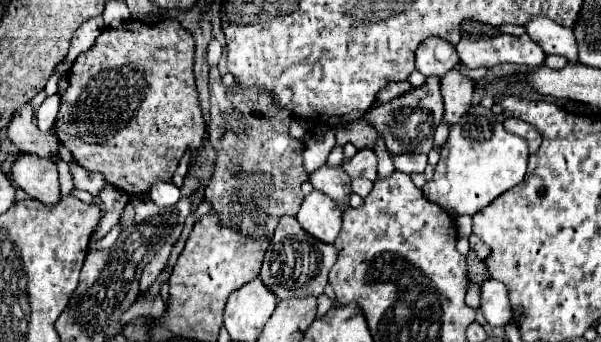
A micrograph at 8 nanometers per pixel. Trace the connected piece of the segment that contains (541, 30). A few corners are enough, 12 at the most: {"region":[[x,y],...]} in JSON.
{"region":[[534,17],[526,33],[546,53],[576,63],[576,39],[568,27]]}

